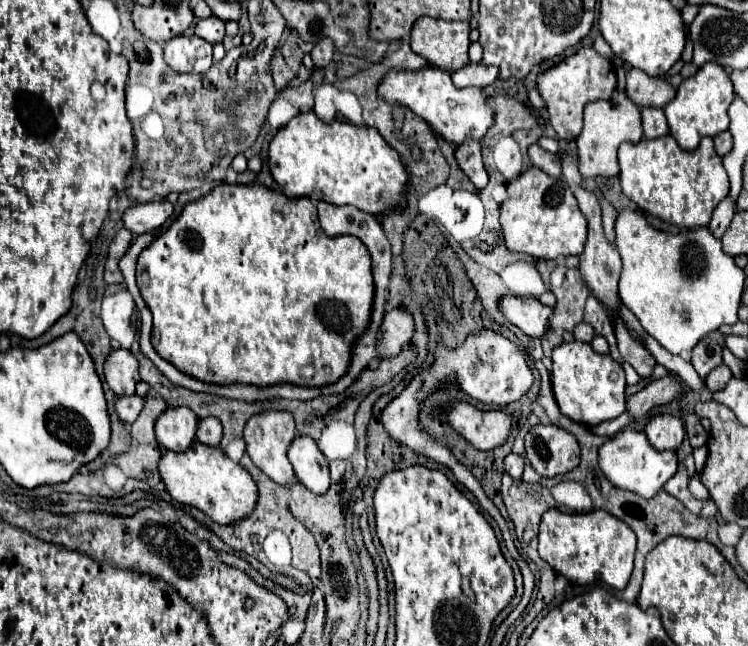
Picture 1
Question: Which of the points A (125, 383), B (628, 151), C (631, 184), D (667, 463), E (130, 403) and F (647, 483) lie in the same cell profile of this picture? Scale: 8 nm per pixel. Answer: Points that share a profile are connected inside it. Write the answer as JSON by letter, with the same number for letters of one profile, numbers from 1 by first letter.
{"A":1,"B":2,"C":2,"D":3,"E":4,"F":3}

